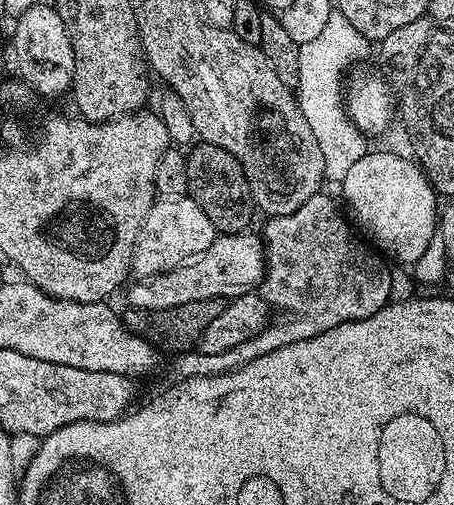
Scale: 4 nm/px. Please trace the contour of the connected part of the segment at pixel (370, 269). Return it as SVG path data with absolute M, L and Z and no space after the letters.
M321 190L313 194L310 198L306 198L306 202L302 206L298 206L298 210L294 210L290 214L282 214L281 216L270 216L267 217L263 222L264 224L264 232L262 231L262 239L264 241L264 244L270 244L270 248L264 248L264 250L270 250L270 254L272 254L271 258L269 258L266 261L266 271L264 273L264 279L262 283L259 285L258 292L259 295L264 297L264 301L268 304L269 309L275 310L276 308L278 311L280 311L280 317L273 319L271 322L269 322L268 325L266 325L263 330L261 330L260 333L256 336L252 336L250 338L250 342L242 342L242 346L234 346L234 350L226 350L222 354L202 354L199 350L189 350L187 352L177 352L175 355L171 357L172 360L172 372L173 377L175 377L176 380L189 380L190 378L206 378L207 376L213 376L214 374L222 374L223 372L232 372L235 368L241 368L246 364L246 362L254 362L254 358L258 358L262 354L270 354L270 350L278 350L278 346L290 346L290 342L302 342L302 338L314 338L314 334L322 334L326 330L334 330L334 326L342 326L342 322L350 322L350 321L360 321L362 318L368 318L371 316L371 314L376 314L378 310L382 309L387 305L390 301L392 296L390 296L392 292L392 274L387 266L386 263L388 263L371 245L368 245L366 242L365 244L352 232L349 224L343 220L342 217L340 217L340 208L338 205L335 204L334 201L331 200L330 197L326 194L327 191Z

